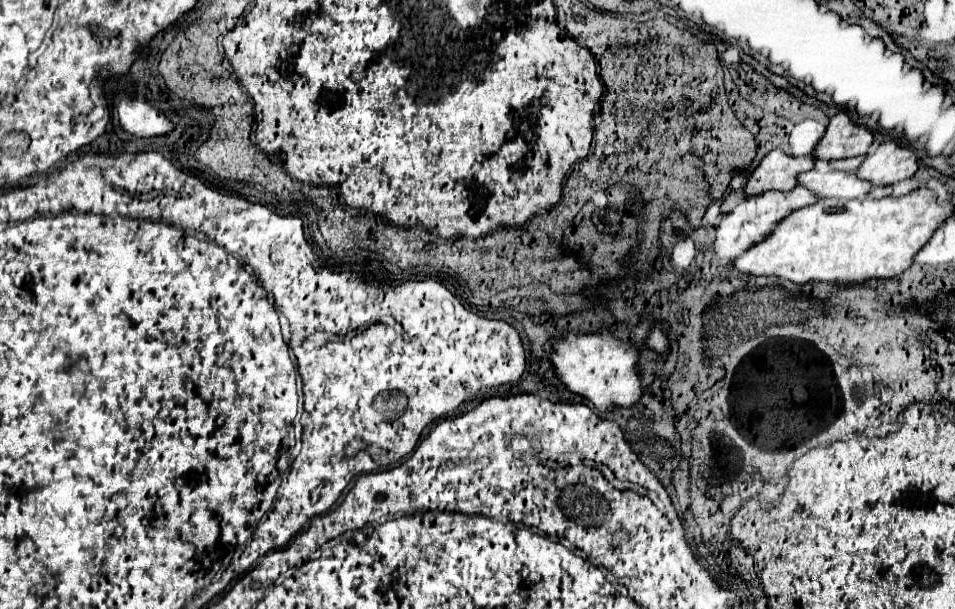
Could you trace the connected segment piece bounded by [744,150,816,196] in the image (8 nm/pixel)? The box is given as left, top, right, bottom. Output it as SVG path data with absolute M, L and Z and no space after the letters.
M772 150L760 162L760 166L752 172L746 182L746 194L762 194L766 190L780 190L788 192L798 186L798 174L808 172L814 168L814 156L788 156L782 150Z

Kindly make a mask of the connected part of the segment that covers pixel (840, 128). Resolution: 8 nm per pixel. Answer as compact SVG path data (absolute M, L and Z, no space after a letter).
M842 110L834 118L830 118L828 130L818 142L814 156L818 160L840 160L862 156L868 152L872 142L874 142L872 130L852 122L848 112Z

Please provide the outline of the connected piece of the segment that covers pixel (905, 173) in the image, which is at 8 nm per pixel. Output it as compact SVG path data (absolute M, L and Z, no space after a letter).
M894 140L882 142L880 148L866 156L864 164L858 168L858 176L870 180L872 184L896 184L900 180L912 178L918 170L918 156Z

